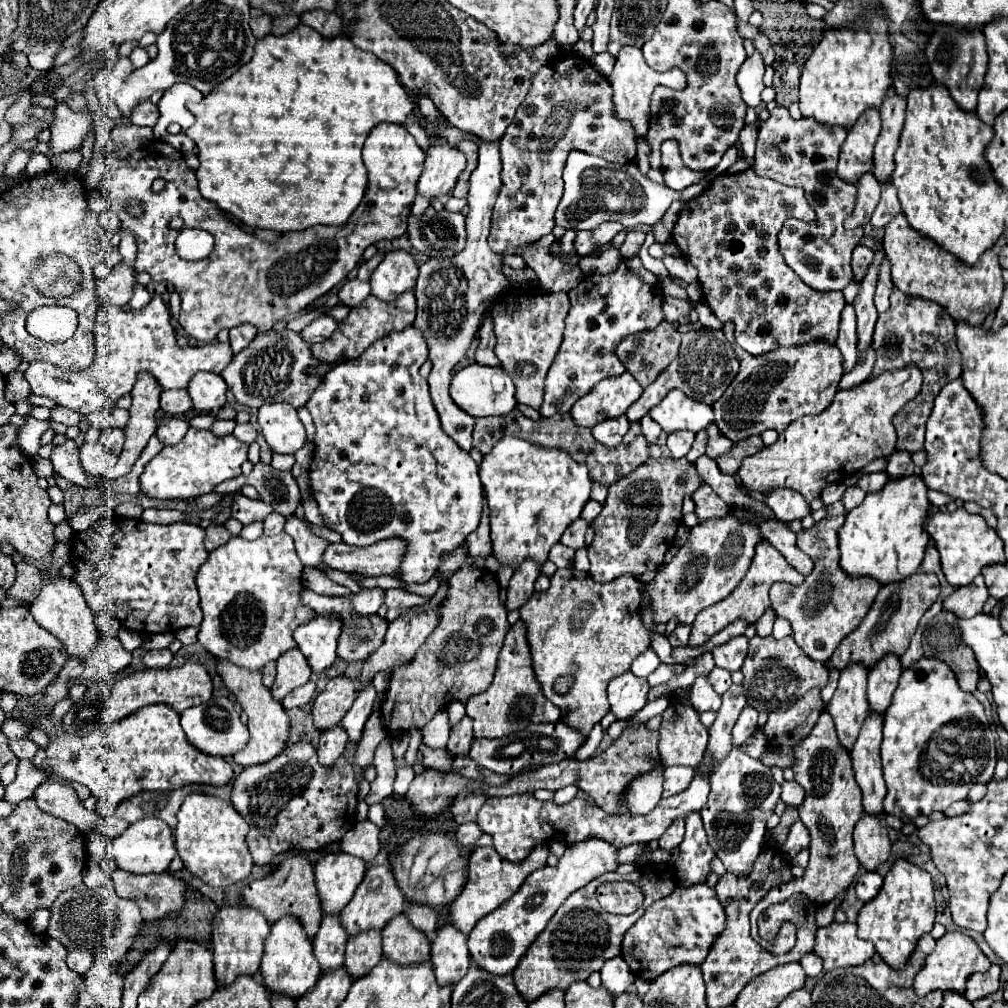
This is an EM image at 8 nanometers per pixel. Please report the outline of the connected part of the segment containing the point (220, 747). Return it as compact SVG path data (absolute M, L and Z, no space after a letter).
M213 697L199 707L191 707L189 711L183 711L181 713L181 727L187 735L187 741L195 749L203 751L205 755L213 755L213 757L233 757L249 741L247 725L241 723L233 701L229 701L227 697Z

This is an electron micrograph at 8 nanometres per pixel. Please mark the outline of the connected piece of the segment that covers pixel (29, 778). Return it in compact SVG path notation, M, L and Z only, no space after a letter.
M23 759L23 761L19 761L19 765L17 765L17 777L5 787L5 797L3 797L3 799L5 799L7 803L17 805L19 801L33 797L35 787L39 787L45 779L47 779L45 773L37 771L31 761L25 761L25 759Z

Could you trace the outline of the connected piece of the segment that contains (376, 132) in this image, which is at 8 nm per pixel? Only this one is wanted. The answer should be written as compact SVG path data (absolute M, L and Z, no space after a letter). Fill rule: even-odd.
M379 123L377 127L373 127L373 131L369 133L363 145L363 161L369 171L369 187L365 193L365 201L349 217L349 223L341 227L309 227L309 231L283 233L277 243L267 245L267 243L261 243L251 233L245 233L235 223L227 221L221 209L213 201L207 201L201 197L201 193L197 191L195 171L187 167L183 153L179 149L175 149L173 145L161 139L153 139L145 147L139 147L137 151L131 151L125 159L117 161L115 169L111 169L109 165L97 191L107 199L109 209L121 219L121 227L127 227L127 231L135 237L135 243L139 249L135 271L137 273L147 271L153 281L169 281L175 285L175 291L181 297L179 325L189 337L203 343L215 341L221 329L231 329L241 323L251 323L259 331L269 331L279 319L291 313L299 313L303 307L313 303L317 297L329 293L339 281L343 281L355 269L363 251L369 245L381 239L401 237L407 229L407 217L417 195L417 179L423 171L423 159L425 159L423 149L417 145L413 135L409 135L409 131L403 125ZM155 179L165 181L165 187L159 193L153 193L151 189ZM127 199L139 199L143 203L145 209L141 217L133 219L129 213L125 213L123 205ZM173 227L179 227L179 233L183 229L193 229L193 227L209 231L215 239L211 255L201 261L181 259L175 251L177 231Z

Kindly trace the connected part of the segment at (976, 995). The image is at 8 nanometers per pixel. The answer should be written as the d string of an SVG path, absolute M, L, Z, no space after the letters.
M993 965L989 971L985 973L977 973L977 975L971 975L969 981L967 981L967 991L965 991L965 997L973 1003L977 999L983 999L987 995L993 995L999 985L1001 985L1001 969L997 965Z

